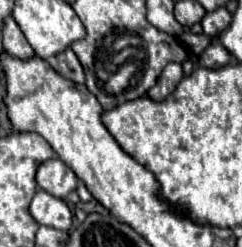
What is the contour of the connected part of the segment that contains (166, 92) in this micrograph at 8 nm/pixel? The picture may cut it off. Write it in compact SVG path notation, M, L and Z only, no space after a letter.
M176 62L168 64L168 66L162 70L162 74L160 74L158 84L154 84L154 86L148 90L150 100L164 100L166 96L170 96L170 94L176 90L176 86L178 86L178 82L180 82L182 78L184 78L182 66L176 64Z

